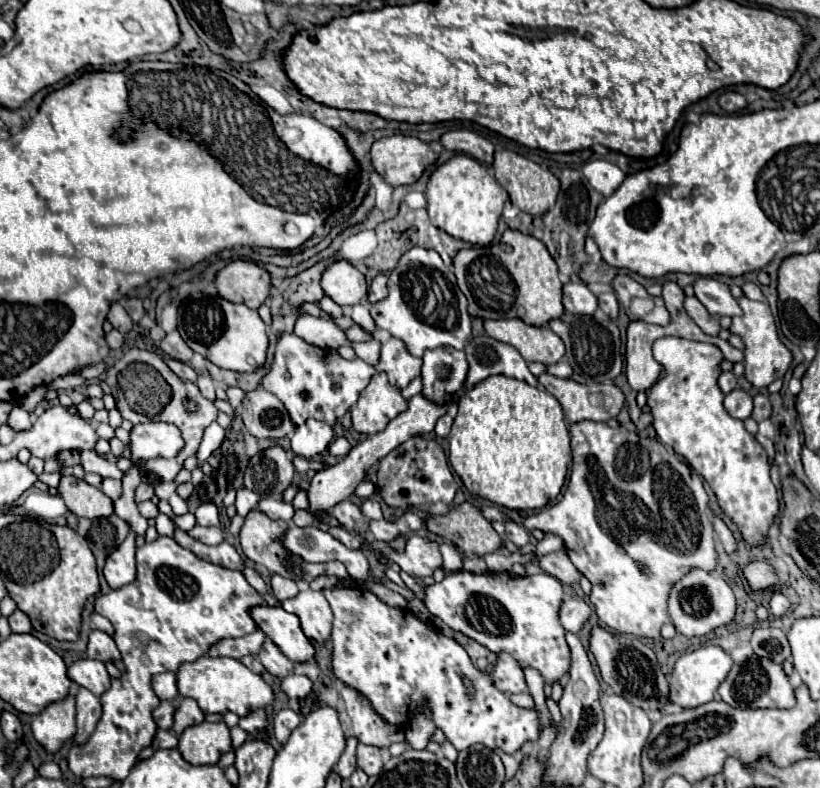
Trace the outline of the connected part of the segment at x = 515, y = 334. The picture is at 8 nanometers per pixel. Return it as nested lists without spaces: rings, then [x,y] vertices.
[[[503,318],[483,320],[483,328],[491,338],[515,346],[521,356],[531,362],[549,366],[557,364],[565,354],[561,338],[549,326],[529,326],[521,318]]]

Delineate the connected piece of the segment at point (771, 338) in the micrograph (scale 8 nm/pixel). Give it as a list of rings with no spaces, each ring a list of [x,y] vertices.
[[[739,298],[737,300],[743,314],[741,316],[733,316],[733,322],[731,322],[731,328],[729,332],[739,336],[745,344],[743,348],[743,354],[745,354],[745,378],[755,386],[755,388],[767,388],[771,382],[779,380],[785,376],[787,368],[791,366],[791,352],[785,348],[785,344],[779,340],[777,336],[777,328],[775,328],[775,320],[773,320],[773,314],[767,306],[767,302],[755,302],[755,300],[749,300],[749,298]]]

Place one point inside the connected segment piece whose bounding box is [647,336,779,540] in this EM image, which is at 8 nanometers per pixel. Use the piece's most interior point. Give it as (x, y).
(687, 405)

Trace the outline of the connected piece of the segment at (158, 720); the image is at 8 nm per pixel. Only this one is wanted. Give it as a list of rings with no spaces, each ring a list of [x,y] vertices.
[[[161,702],[155,710],[153,710],[153,718],[155,718],[155,724],[161,728],[161,730],[171,730],[173,728],[173,712],[175,712],[175,706],[173,702]]]

